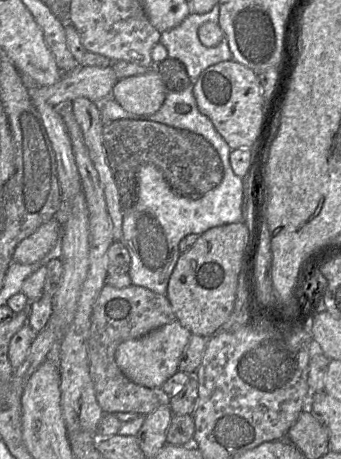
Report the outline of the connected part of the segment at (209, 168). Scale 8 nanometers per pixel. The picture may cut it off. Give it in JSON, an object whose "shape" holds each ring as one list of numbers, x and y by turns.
{"shape":[[126,118,104,125,103,144,119,190,123,215,137,201,137,173,139,168,145,164,153,164,158,167,176,193,191,198,200,198,217,187,223,179,223,164,216,149,203,136,188,130,177,129,151,120]]}

